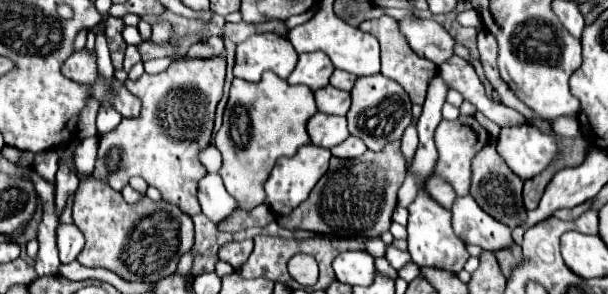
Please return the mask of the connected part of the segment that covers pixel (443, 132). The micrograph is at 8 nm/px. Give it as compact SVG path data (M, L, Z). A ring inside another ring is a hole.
M455 119L455 121L441 121L437 127L437 151L439 159L433 169L433 177L439 177L447 181L457 197L469 195L469 179L471 179L471 159L489 143L489 133L473 119L473 127L467 125L465 119Z

